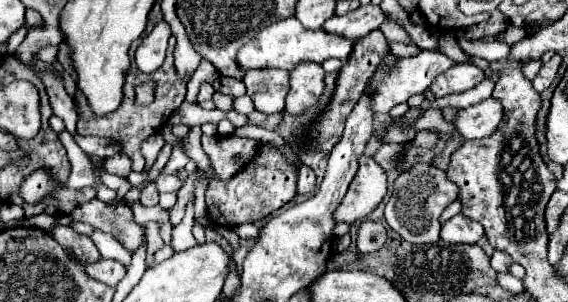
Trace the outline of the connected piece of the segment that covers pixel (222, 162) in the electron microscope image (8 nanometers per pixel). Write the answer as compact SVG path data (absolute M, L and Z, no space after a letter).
M202 134L201 146L212 162L214 174L220 180L230 180L240 168L244 168L256 156L260 140L238 136L226 136L224 140L220 134Z

